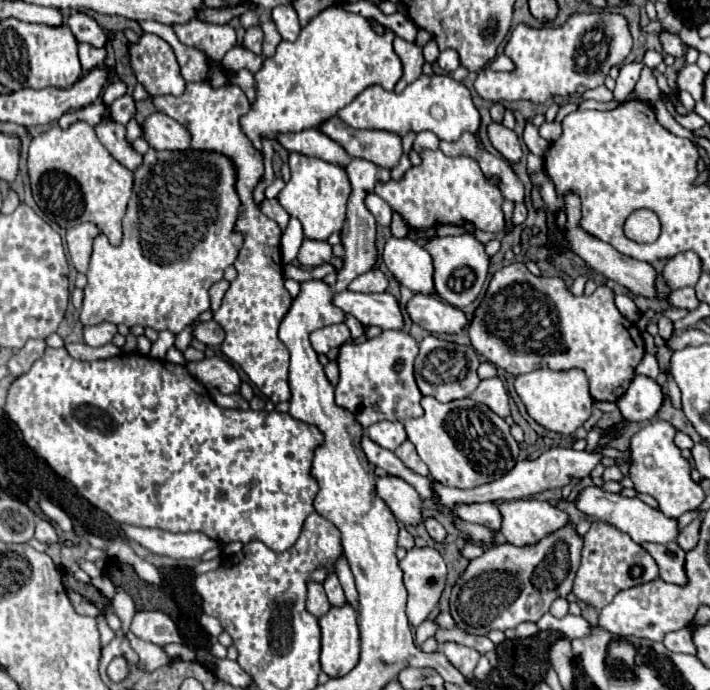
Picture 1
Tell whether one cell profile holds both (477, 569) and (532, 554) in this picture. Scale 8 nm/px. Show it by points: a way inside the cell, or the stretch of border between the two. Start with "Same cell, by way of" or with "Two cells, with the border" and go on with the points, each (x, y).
Same cell, by way of (494, 565)

